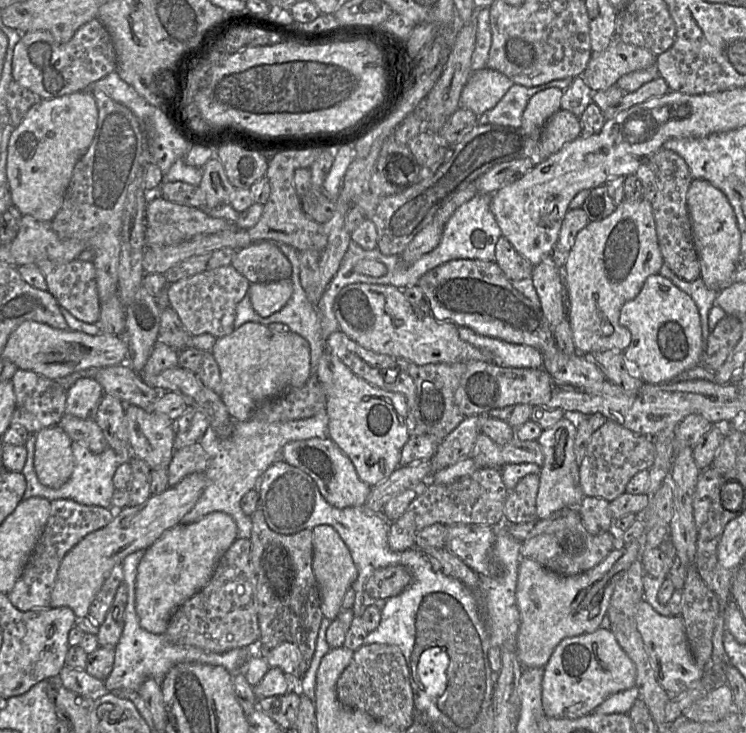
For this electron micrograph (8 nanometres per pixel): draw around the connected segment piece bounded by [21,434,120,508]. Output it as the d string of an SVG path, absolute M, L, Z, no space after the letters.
M30 434L25 444L27 457L21 471L26 479L26 489L23 499L39 496L49 501L70 499L82 505L96 505L104 508L111 507L111 498L115 491L112 479L117 466L120 464L120 459L112 448L108 446L102 453L94 454L80 443L72 441L71 449L74 456L74 469L69 479L62 486L54 489L41 484L37 478L34 469L35 440L35 434Z

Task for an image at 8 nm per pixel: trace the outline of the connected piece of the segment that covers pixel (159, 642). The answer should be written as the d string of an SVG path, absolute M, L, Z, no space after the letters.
M137 550L127 555L122 561L124 582L128 587L128 599L124 611L124 628L115 647L113 669L103 681L104 690L113 692L118 690L133 690L138 692L142 683L153 678L161 682L167 672L180 662L198 662L223 666L231 673L243 671L248 659L254 653L254 648L235 648L223 653L206 652L196 647L182 647L167 640L164 634L153 634L143 629L135 609L135 579L137 567L145 550Z

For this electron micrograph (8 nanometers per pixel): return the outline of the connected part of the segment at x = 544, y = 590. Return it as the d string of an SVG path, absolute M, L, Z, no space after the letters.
M641 539L617 546L595 567L565 576L553 572L530 558L520 558L516 585L516 603L520 628L516 652L524 668L544 668L556 646L567 637L592 633L600 628L607 614L615 585L631 564L640 559Z

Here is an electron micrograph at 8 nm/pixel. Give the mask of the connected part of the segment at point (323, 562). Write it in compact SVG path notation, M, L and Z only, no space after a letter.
M318 525L313 531L313 572L320 589L321 610L329 620L336 620L342 610L346 592L358 576L349 548L338 532L330 525Z

